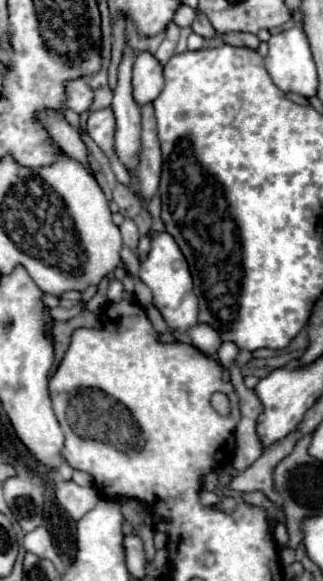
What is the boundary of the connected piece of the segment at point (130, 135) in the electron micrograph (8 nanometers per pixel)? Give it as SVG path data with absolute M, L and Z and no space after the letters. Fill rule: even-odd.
M124 46L112 110L116 114L116 154L126 168L134 168L138 164L140 152L140 106L132 96L132 64L134 52L130 46Z

